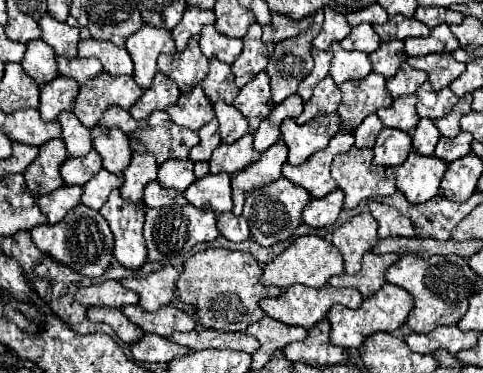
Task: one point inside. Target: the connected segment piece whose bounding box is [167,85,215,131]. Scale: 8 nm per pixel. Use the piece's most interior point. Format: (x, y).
(193, 109)

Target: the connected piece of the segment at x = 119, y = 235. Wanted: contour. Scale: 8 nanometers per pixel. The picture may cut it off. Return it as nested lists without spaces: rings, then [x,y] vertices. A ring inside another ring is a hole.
[[[113,191],[107,203],[99,209],[99,213],[107,219],[113,235],[115,249],[113,257],[125,269],[141,269],[147,261],[147,249],[143,239],[143,213],[145,207],[133,207],[133,203],[125,203],[119,191]]]

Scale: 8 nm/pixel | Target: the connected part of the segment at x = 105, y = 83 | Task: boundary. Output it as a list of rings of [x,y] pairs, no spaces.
[[[105,73],[99,75],[97,81],[93,79],[89,87],[81,87],[73,113],[85,127],[93,129],[107,107],[119,105],[123,109],[131,109],[141,95],[143,89],[137,87],[133,77],[113,77]]]

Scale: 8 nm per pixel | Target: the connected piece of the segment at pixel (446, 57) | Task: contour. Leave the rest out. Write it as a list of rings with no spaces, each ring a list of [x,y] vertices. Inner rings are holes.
[[[431,53],[423,57],[413,57],[413,59],[407,59],[407,63],[413,69],[425,71],[435,91],[441,91],[443,87],[447,87],[453,79],[457,79],[465,71],[465,63],[455,61],[451,53]]]

